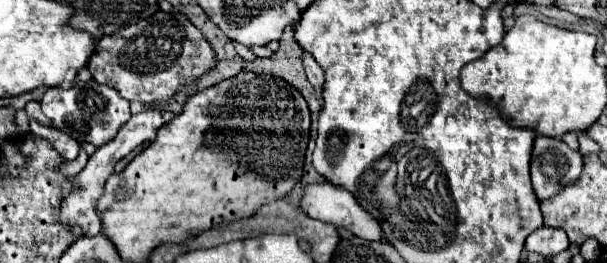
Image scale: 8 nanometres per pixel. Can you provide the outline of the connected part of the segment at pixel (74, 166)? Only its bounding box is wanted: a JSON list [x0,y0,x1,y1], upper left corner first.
[60,149,88,177]

